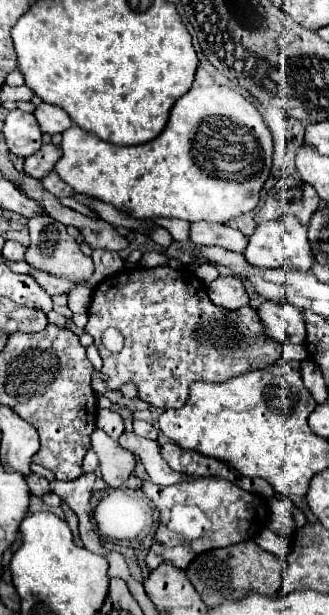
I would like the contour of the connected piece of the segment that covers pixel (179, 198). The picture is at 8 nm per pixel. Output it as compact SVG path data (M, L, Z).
M225 85L193 87L173 105L171 117L161 135L143 145L111 145L97 139L95 135L85 133L77 125L69 127L69 131L61 135L63 155L55 165L57 175L77 193L85 193L111 203L117 211L125 211L135 219L169 217L189 223L227 223L229 219L255 209L255 205L259 203L259 191L263 189L263 183L267 181L273 165L273 139L261 113L243 95Z

